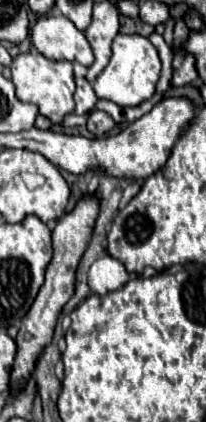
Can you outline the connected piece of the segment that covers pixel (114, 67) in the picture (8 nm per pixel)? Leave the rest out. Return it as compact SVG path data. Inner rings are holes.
M117 34L113 40L113 56L105 66L105 70L97 76L93 88L95 94L103 100L111 100L119 106L139 106L141 102L153 96L159 74L161 74L161 60L155 46L147 38L137 34L133 36Z

